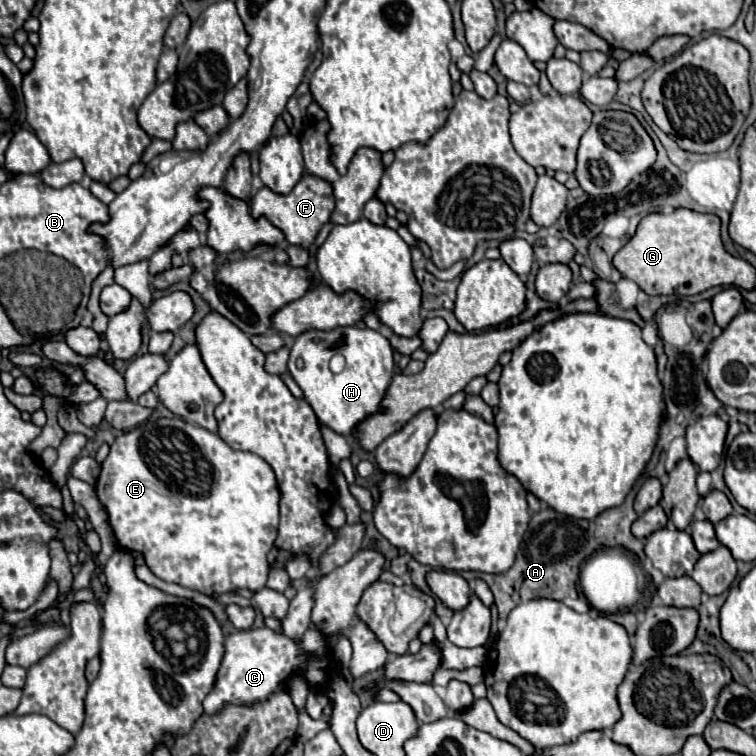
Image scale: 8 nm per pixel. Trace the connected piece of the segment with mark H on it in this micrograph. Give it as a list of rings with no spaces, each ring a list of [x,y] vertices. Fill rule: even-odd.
[[[337,327],[333,331],[311,329],[295,339],[289,357],[289,371],[303,389],[317,419],[339,435],[351,435],[353,427],[365,419],[365,415],[381,411],[381,395],[385,395],[391,377],[395,375],[393,347],[379,331],[367,327]],[[333,353],[343,353],[347,359],[347,365],[339,375],[329,369]],[[299,361],[301,367],[297,365]]]

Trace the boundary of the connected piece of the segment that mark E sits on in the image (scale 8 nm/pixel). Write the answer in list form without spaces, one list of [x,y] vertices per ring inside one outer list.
[[[171,417],[171,419],[157,419],[157,421],[149,421],[139,425],[137,429],[119,435],[111,449],[107,459],[101,463],[101,473],[99,473],[99,481],[95,485],[97,497],[103,505],[103,509],[107,511],[109,517],[109,525],[113,531],[113,537],[117,541],[117,545],[125,551],[137,551],[145,557],[147,567],[153,571],[153,575],[157,575],[159,579],[167,581],[167,583],[177,583],[181,587],[205,593],[205,595],[215,595],[215,593],[231,593],[237,589],[263,589],[267,583],[267,575],[269,575],[269,561],[267,555],[273,549],[273,543],[277,539],[277,525],[279,525],[279,485],[275,479],[273,469],[257,455],[253,453],[245,453],[245,451],[235,451],[231,449],[219,435],[205,431],[203,427],[191,425],[187,421],[183,421],[181,417]]]

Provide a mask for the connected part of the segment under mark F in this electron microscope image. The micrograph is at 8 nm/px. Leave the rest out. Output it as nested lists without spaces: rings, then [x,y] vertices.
[[[305,173],[299,179],[299,183],[293,187],[289,195],[279,195],[279,193],[273,193],[269,187],[261,187],[251,197],[253,215],[265,215],[275,227],[281,227],[287,243],[299,245],[305,249],[309,249],[315,243],[319,229],[329,221],[333,209],[335,209],[335,197],[333,197],[331,183],[309,173]]]

